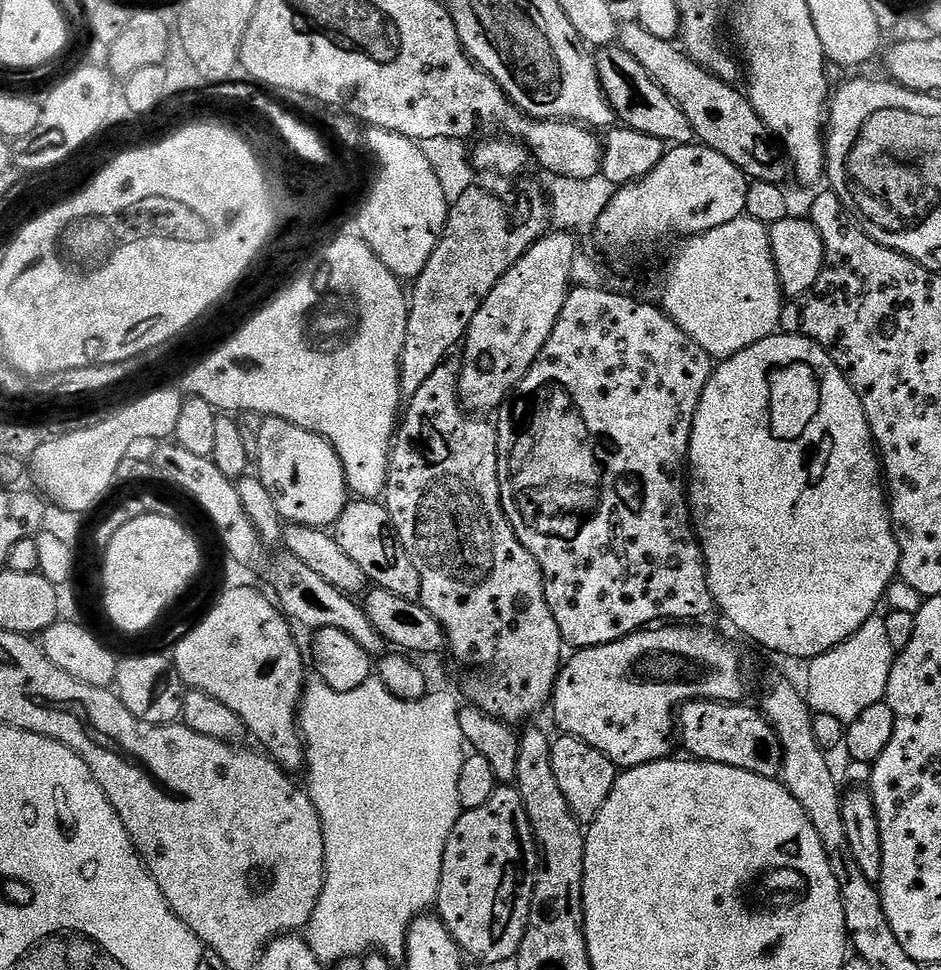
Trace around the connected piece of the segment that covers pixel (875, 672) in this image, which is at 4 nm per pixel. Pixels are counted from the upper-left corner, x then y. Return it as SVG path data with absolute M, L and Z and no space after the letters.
M872 616L862 622L862 626L858 626L858 630L850 634L850 638L846 638L826 654L814 657L807 665L808 707L815 715L830 714L830 718L838 718L838 722L845 726L854 722L858 714L870 710L870 706L881 703L887 697L890 670L897 655L890 646L890 634L886 630L884 616Z

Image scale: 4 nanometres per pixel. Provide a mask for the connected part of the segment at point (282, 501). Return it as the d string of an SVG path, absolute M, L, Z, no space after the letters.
M267 416L258 433L256 474L270 493L283 521L310 528L330 528L350 502L345 470L337 452L320 435Z

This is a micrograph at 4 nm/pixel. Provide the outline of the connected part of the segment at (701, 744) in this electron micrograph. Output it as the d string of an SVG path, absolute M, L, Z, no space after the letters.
M689 700L678 708L678 740L684 743L689 757L722 766L734 766L738 770L750 770L750 774L781 775L784 751L778 742L778 734L770 726L763 711L747 708L744 702L717 702L715 700Z

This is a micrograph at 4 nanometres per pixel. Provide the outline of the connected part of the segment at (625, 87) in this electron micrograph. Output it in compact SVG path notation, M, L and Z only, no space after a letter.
M619 46L601 48L595 53L596 68L600 71L602 90L616 112L616 119L623 127L632 128L635 132L650 134L650 138L658 138L668 146L690 144L696 140L694 126L690 126L690 118L682 114L682 110L650 78L650 74L633 58L628 51Z

